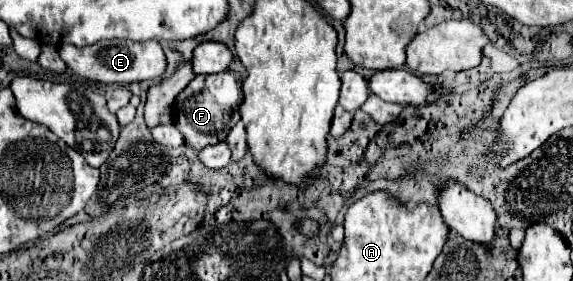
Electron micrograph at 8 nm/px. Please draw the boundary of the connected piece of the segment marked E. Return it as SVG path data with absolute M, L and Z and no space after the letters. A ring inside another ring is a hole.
M99 41L95 45L89 47L75 47L75 45L61 45L59 47L61 59L67 63L67 67L81 77L93 79L93 81L101 81L101 83L133 83L133 81L145 81L145 79L155 79L159 75L163 75L167 61L163 55L163 49L159 45L159 41L141 41L141 43L133 43L133 41Z

